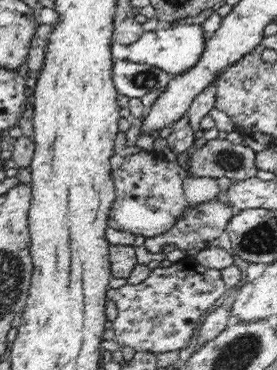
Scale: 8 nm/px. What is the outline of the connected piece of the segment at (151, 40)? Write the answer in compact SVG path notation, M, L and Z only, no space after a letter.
M179 25L179 27L172 28L161 26L156 31L144 32L143 36L131 45L111 43L112 57L115 60L127 60L135 62L135 64L158 67L173 76L177 73L189 71L199 61L207 39L207 35L205 35L205 31L201 29L200 25Z

